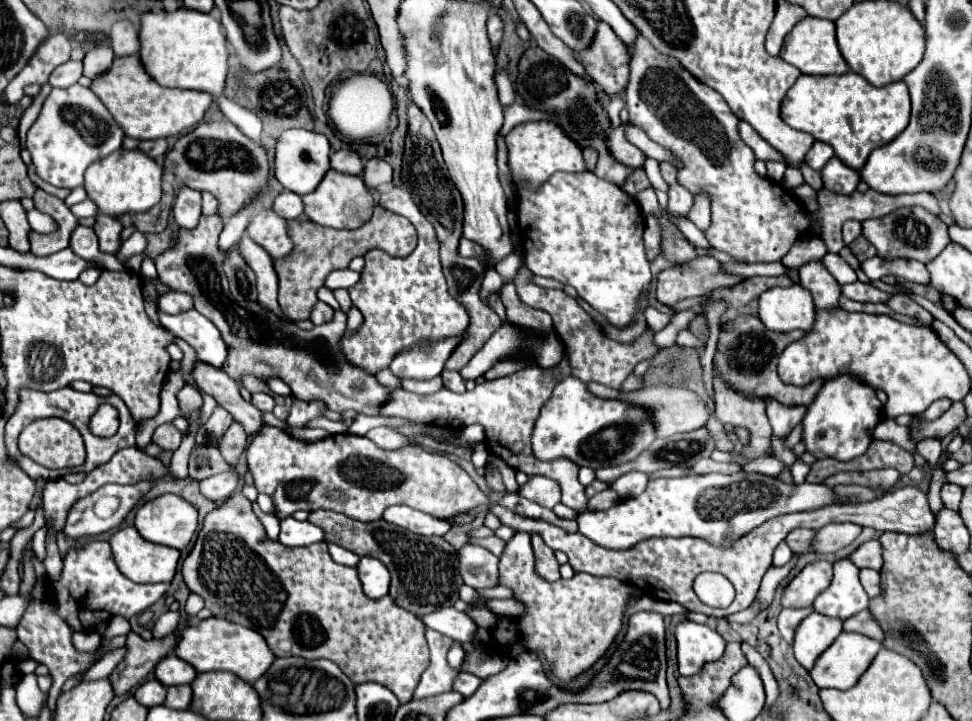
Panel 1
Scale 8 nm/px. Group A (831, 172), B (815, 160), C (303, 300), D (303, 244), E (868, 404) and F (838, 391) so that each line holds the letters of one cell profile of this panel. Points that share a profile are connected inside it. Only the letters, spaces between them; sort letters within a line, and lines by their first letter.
A
B
C D
E F

